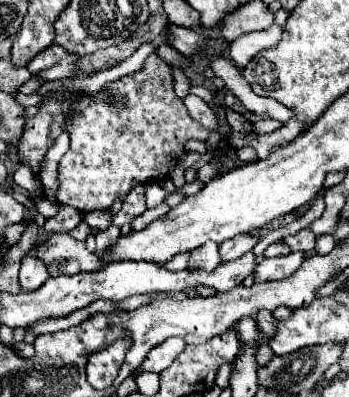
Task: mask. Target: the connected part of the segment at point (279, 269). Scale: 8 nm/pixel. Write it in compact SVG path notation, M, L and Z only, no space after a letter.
M292 252L288 256L282 258L264 258L254 272L254 284L260 282L274 282L274 280L282 280L288 278L294 270L298 270L298 266L302 264L304 254L302 252Z

